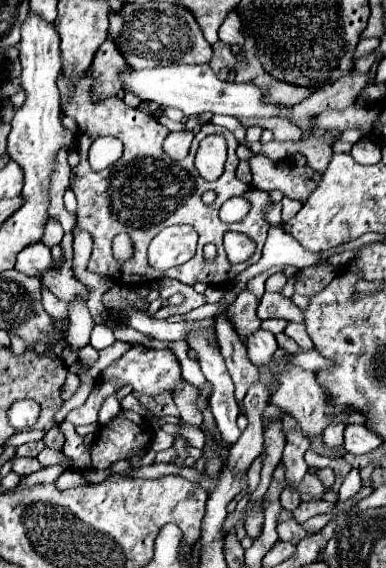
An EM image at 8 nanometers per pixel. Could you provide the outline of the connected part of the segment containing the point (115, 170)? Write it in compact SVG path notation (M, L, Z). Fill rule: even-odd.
M86 72L82 76L82 80L78 80L78 84L74 84L74 94L70 96L70 100L62 100L62 114L72 116L78 122L78 128L80 128L80 134L78 134L80 164L74 166L72 172L70 172L70 188L78 198L78 210L76 210L78 228L86 230L92 236L92 242L94 242L92 256L88 260L88 270L90 272L114 278L116 260L110 254L110 242L120 232L130 234L130 238L134 242L134 258L130 262L126 262L126 264L118 264L120 282L130 280L130 284L132 284L134 280L154 282L154 280L160 280L160 278L176 278L182 284L190 284L190 286L194 286L196 282L204 282L208 286L222 286L226 282L226 288L230 288L232 280L244 268L248 268L250 264L256 264L260 260L262 246L264 246L266 234L268 234L266 222L262 220L262 212L266 210L266 204L270 204L270 196L264 194L262 190L250 186L250 184L240 182L236 178L238 162L234 162L234 160L226 162L224 174L216 182L206 182L198 174L198 170L194 168L196 138L204 138L208 134L222 134L226 138L226 142L228 142L228 154L236 154L238 142L236 142L232 132L228 132L222 126L204 124L202 130L194 136L194 144L192 144L192 150L190 150L188 158L172 160L162 150L162 142L168 136L168 128L158 124L158 120L152 114L144 114L144 112L140 112L136 108L130 108L120 98L110 98L110 100L102 100L102 102L92 102L90 100L90 72ZM100 136L114 136L120 142L124 142L124 160L114 162L106 170L94 172L90 168L90 164L88 164L88 148ZM206 190L216 192L214 204L204 204L202 202L202 194ZM232 196L246 198L250 202L250 212L238 224L224 224L218 218L218 210ZM174 224L190 224L190 226L194 226L194 230L200 236L196 254L194 254L192 260L188 260L182 266L170 268L166 272L154 270L154 268L150 268L150 264L146 260L148 242L162 228L174 226ZM242 224L244 224L244 232L242 232ZM228 230L242 232L256 244L256 252L242 264L230 264L228 258L226 258L222 238L224 238L224 234ZM208 242L214 242L218 246L218 254L216 254L216 258L212 262L206 262L204 252L202 252L204 244L208 244Z

